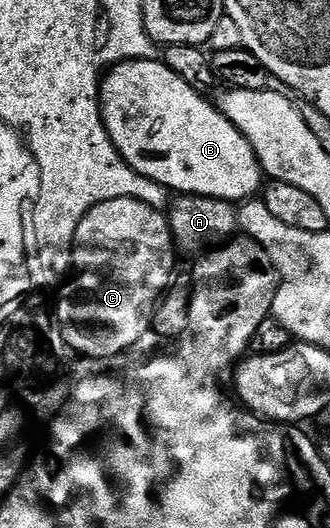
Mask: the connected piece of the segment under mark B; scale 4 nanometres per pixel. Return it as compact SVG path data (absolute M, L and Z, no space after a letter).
M160 59L155 60L124 60L122 64L114 64L106 71L101 82L101 94L99 103L101 106L101 120L105 123L107 134L111 142L117 147L122 158L139 174L151 178L157 184L162 184L170 193L184 194L186 196L210 196L216 200L227 200L230 202L244 202L256 197L263 188L263 173L261 164L257 161L255 150L247 142L247 138L237 129L233 123L223 115L220 107L216 103L208 104L206 98L200 91L188 85L187 82L171 70Z

